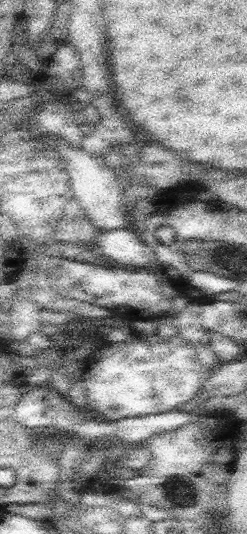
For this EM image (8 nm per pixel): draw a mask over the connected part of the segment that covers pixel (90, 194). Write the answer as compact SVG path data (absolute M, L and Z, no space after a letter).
M58 140L58 151L62 154L64 163L67 165L74 196L79 199L91 224L101 232L131 227L130 217L126 215L122 207L124 188L119 182L115 169L108 165L106 159L102 156L93 156L85 152L83 148L75 148L64 140Z

